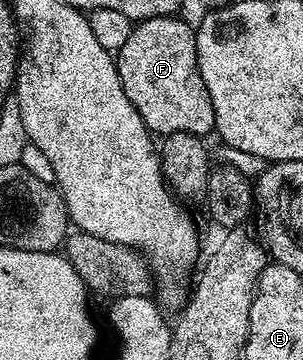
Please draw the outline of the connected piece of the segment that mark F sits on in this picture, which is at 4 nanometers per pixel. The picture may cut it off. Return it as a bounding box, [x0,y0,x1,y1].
[115,16,215,136]

